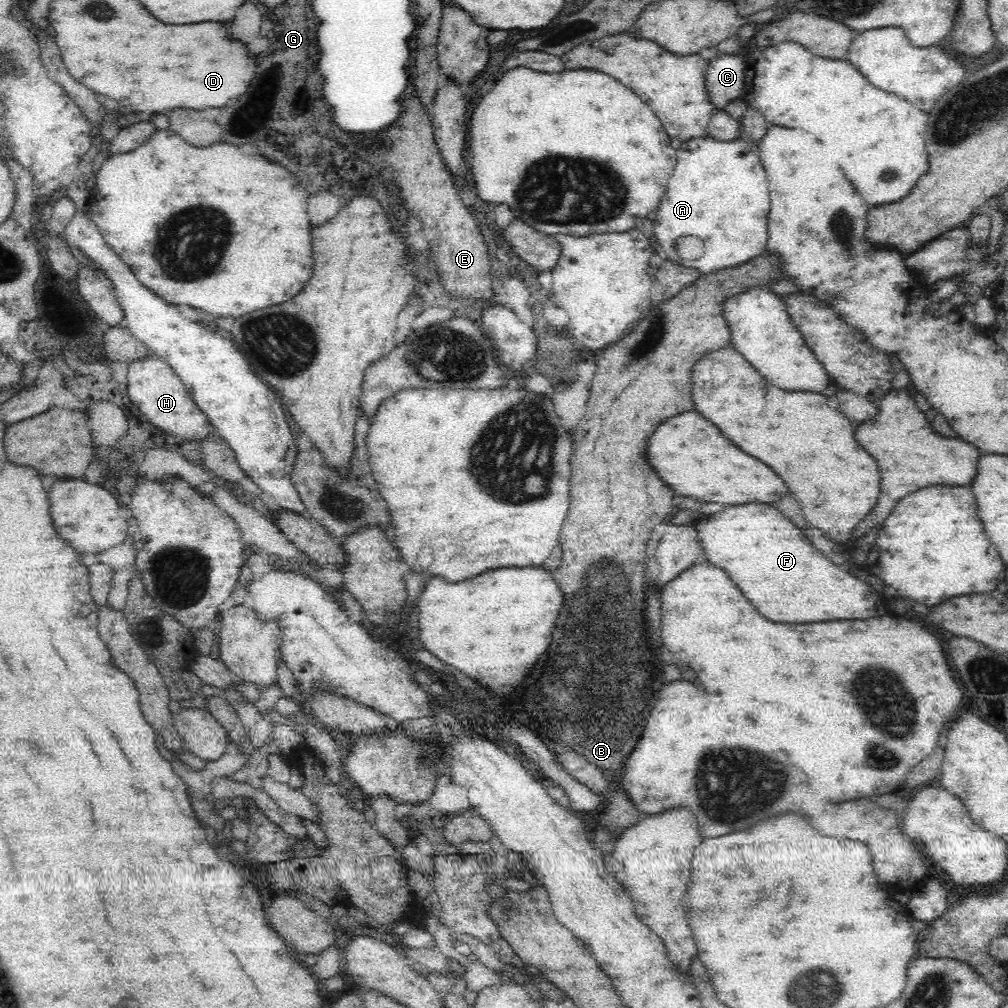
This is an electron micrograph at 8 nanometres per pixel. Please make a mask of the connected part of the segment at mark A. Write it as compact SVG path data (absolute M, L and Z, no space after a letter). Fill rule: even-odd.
M710 136L695 138L684 142L678 150L678 164L660 200L653 236L667 259L708 274L738 267L764 252L768 240L768 210L770 196L766 174L747 140L720 142ZM682 236L700 238L704 242L704 255L698 260L678 258L676 240Z

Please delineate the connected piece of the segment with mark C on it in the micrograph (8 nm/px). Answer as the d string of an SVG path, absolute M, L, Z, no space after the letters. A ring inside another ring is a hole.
M716 54L706 66L706 86L715 109L725 110L735 98L742 97L748 88L748 64L738 55Z

